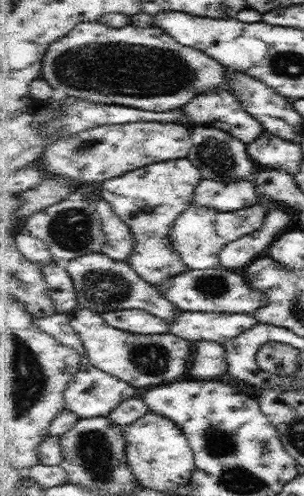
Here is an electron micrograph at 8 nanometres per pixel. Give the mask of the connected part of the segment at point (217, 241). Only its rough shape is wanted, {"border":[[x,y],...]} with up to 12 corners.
{"border":[[265,203],[231,212],[193,204],[174,246],[190,269],[266,226]]}

